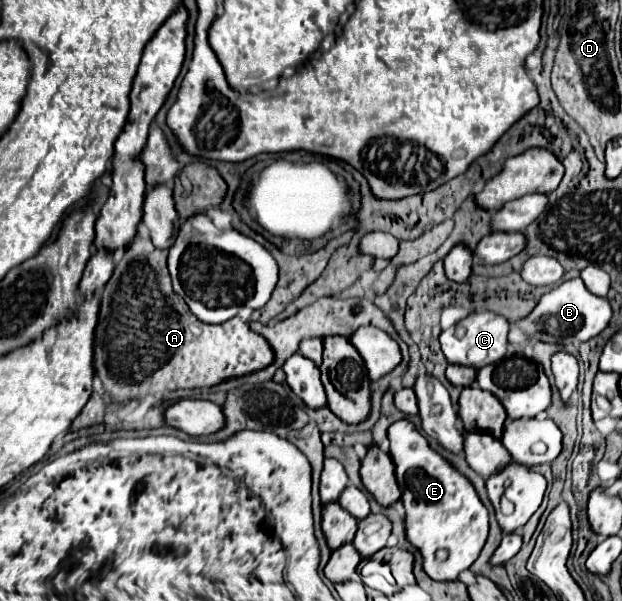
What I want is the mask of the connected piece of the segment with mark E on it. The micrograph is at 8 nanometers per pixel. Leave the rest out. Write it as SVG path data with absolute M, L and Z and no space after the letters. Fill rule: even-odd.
M409 420L391 424L389 440L389 454L395 464L395 476L407 512L407 538L413 546L419 548L427 576L431 576L433 580L457 580L457 574L461 570L467 570L475 562L479 550L487 540L487 508L481 504L473 484L453 466L449 466L449 462L445 462L437 452L433 452L427 440L415 430ZM445 542L453 542L453 546L445 546ZM439 548L449 550L449 558L445 562L435 560L435 550Z

